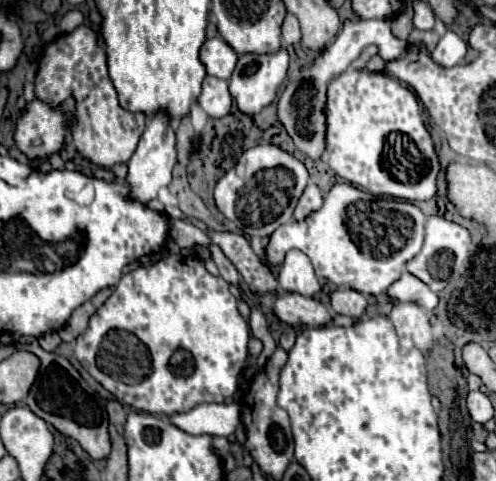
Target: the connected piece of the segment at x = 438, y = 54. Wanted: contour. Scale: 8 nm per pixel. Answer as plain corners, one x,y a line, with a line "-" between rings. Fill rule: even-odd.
449,30
437,44
437,48
433,50
431,58
443,66
443,68
453,68
457,64
463,62
467,52
467,44
463,42
461,36
457,36
453,30

